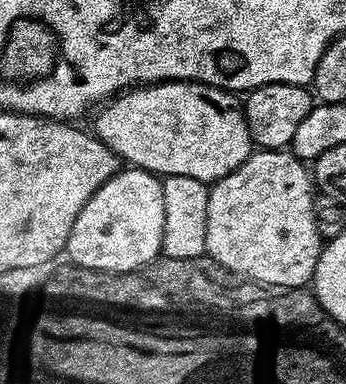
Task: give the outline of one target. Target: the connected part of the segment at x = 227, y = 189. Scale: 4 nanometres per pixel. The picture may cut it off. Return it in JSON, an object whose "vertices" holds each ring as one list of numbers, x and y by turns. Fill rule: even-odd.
{"vertices":[[255,150,251,157,237,170,233,170,225,178,216,180,209,188,209,214,207,215,207,250,206,255,221,266,234,272,236,276,254,281,256,284,270,286,279,290,306,289,314,281,319,256,323,252,324,239,317,230,317,222,313,214,316,193,313,191,313,176,308,165,299,160,289,150]]}

